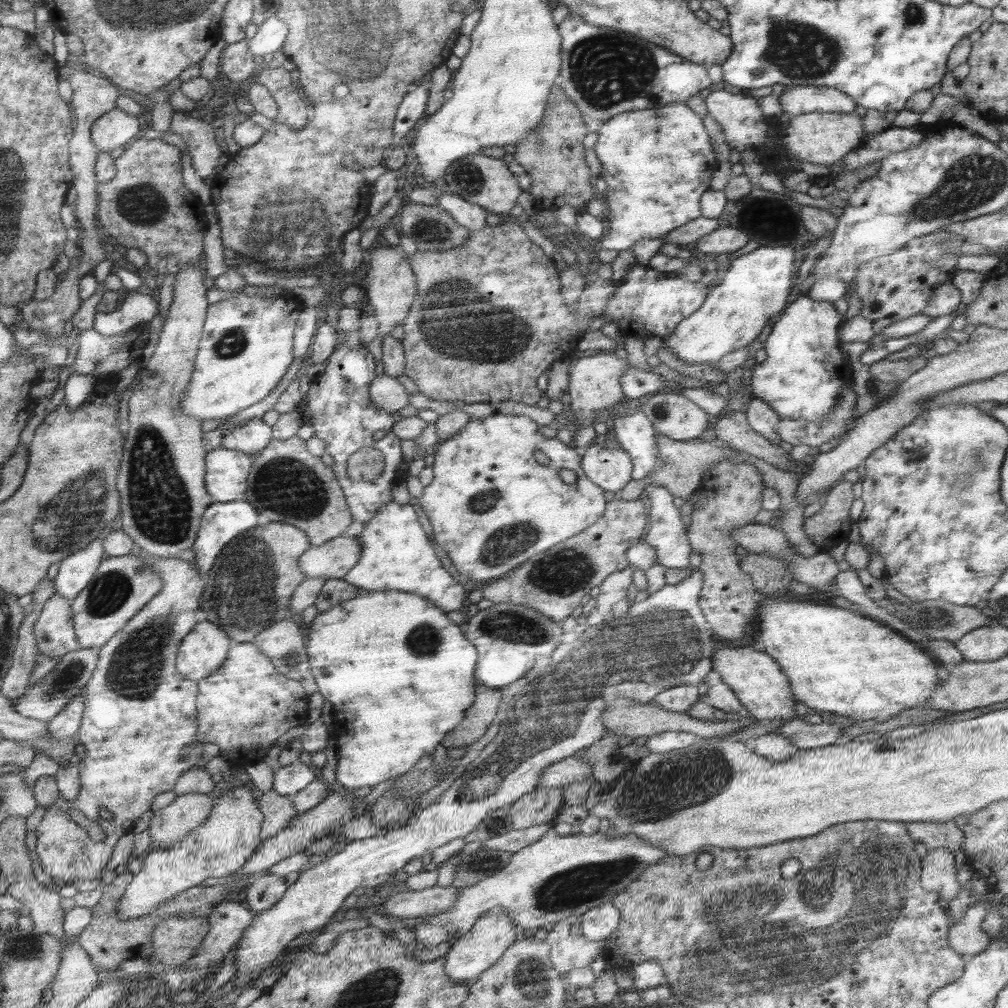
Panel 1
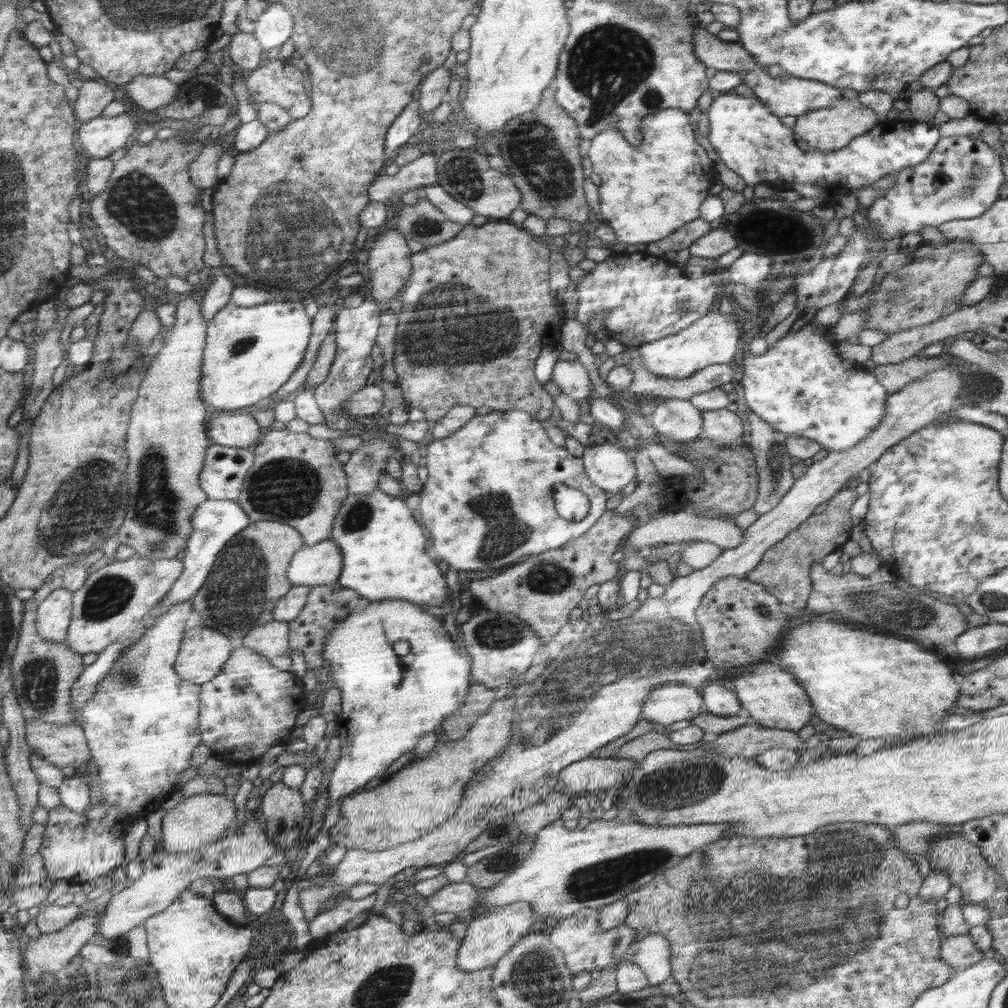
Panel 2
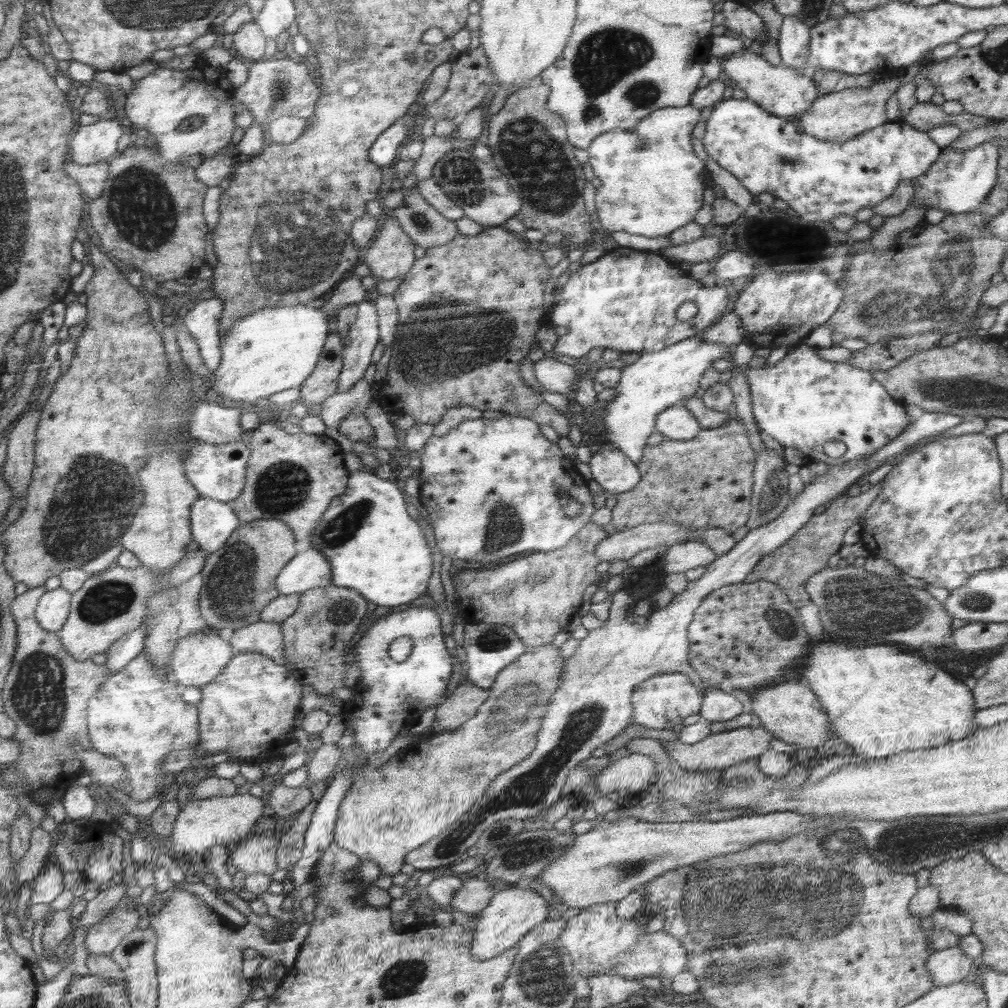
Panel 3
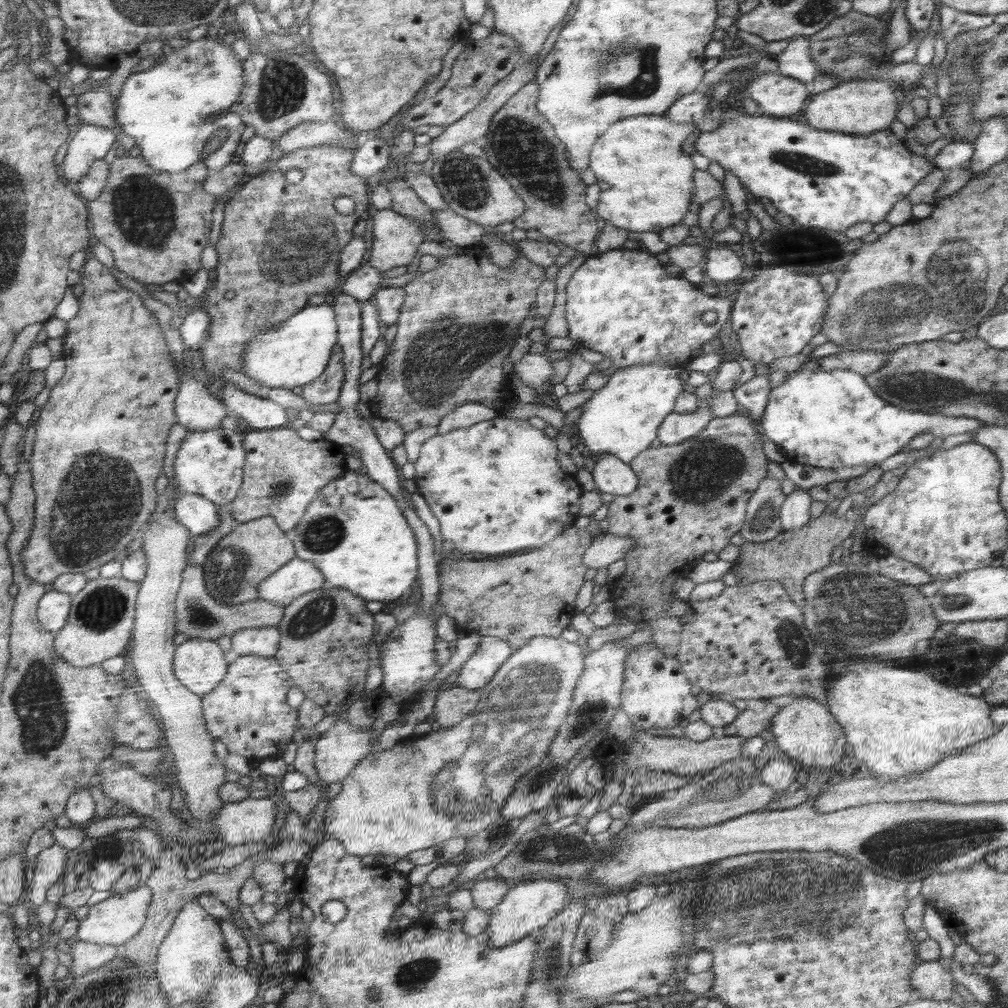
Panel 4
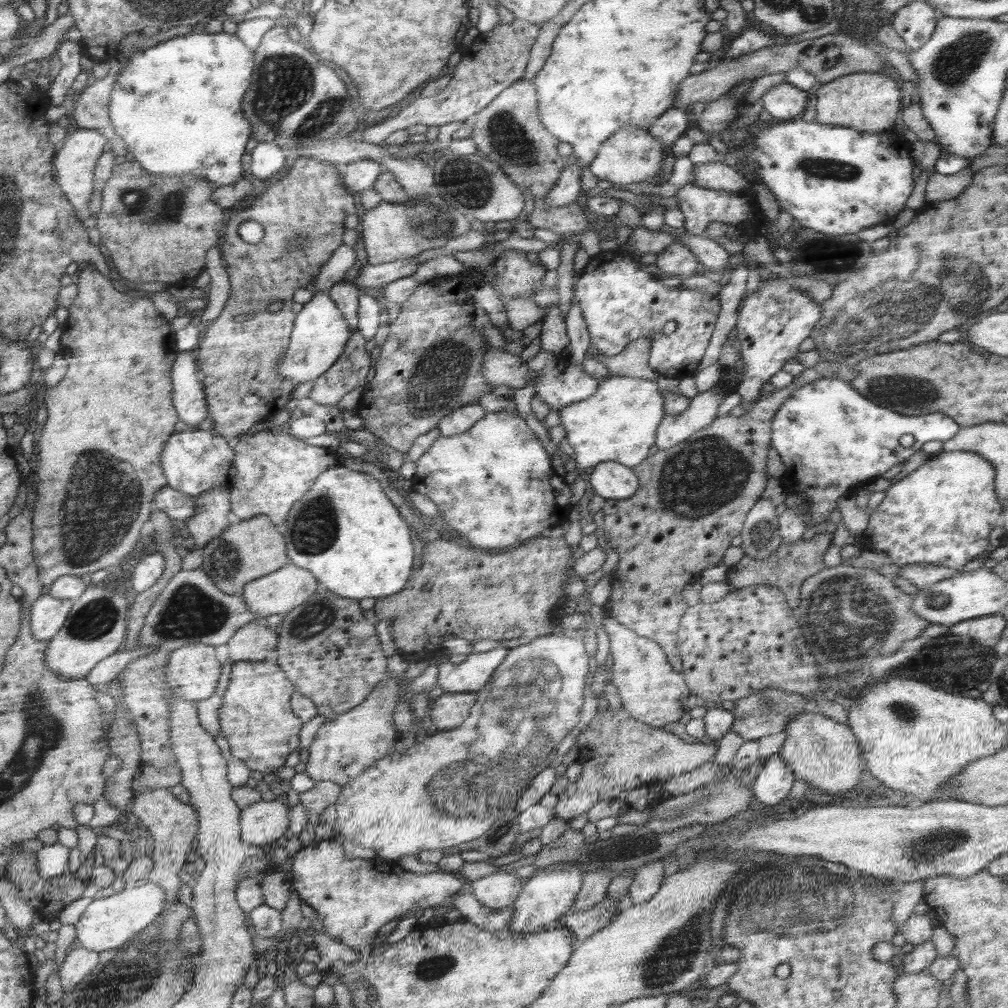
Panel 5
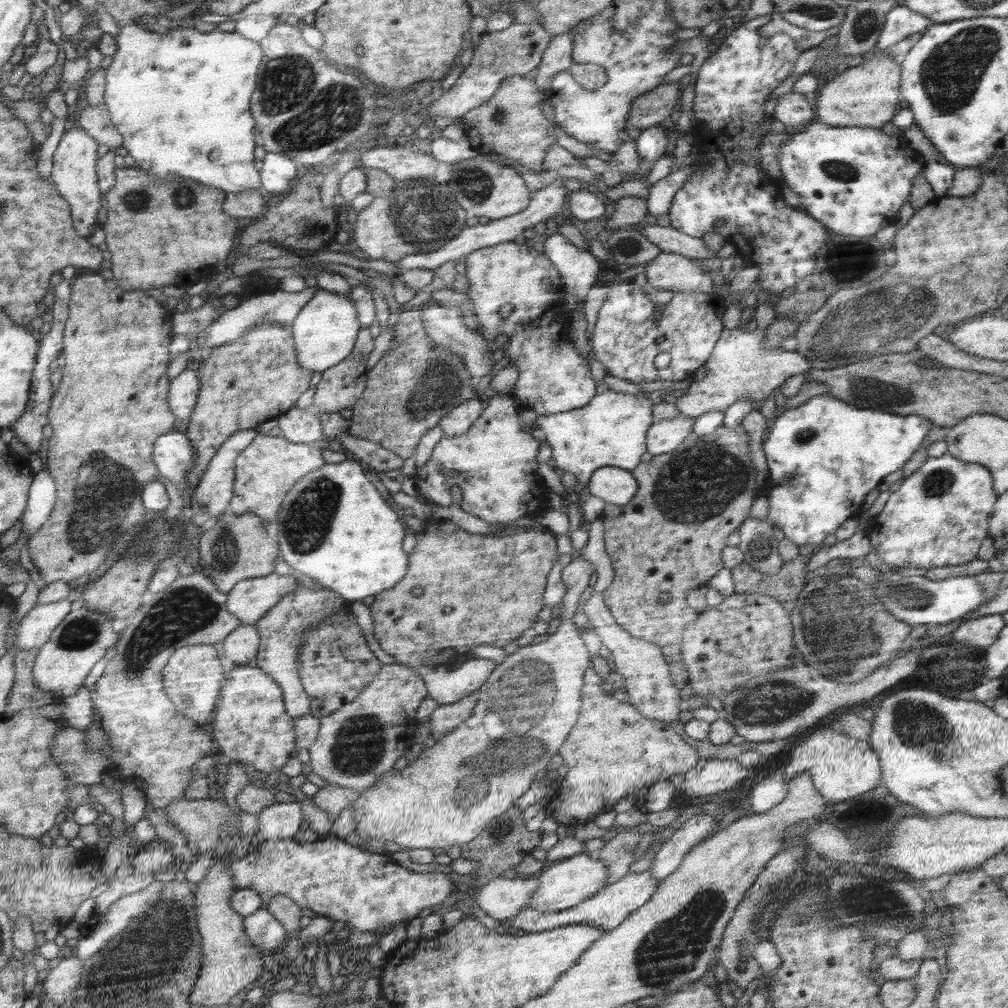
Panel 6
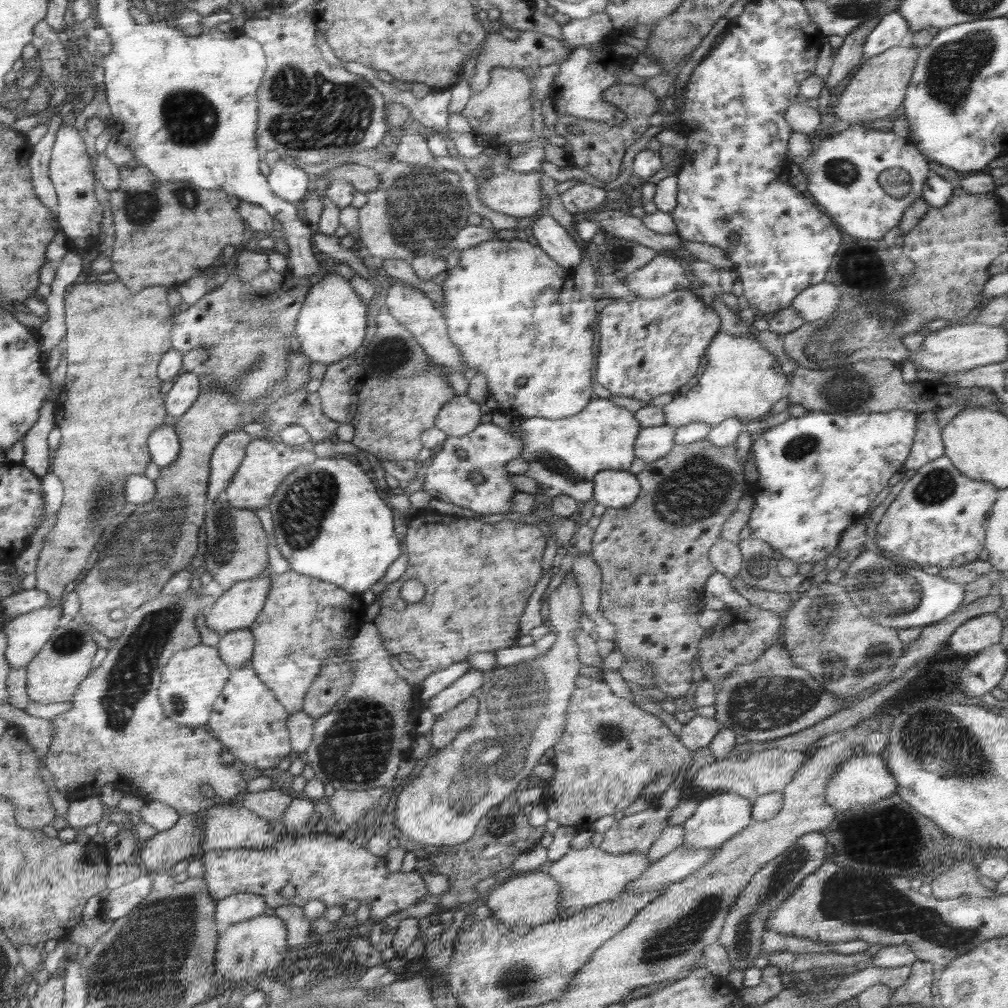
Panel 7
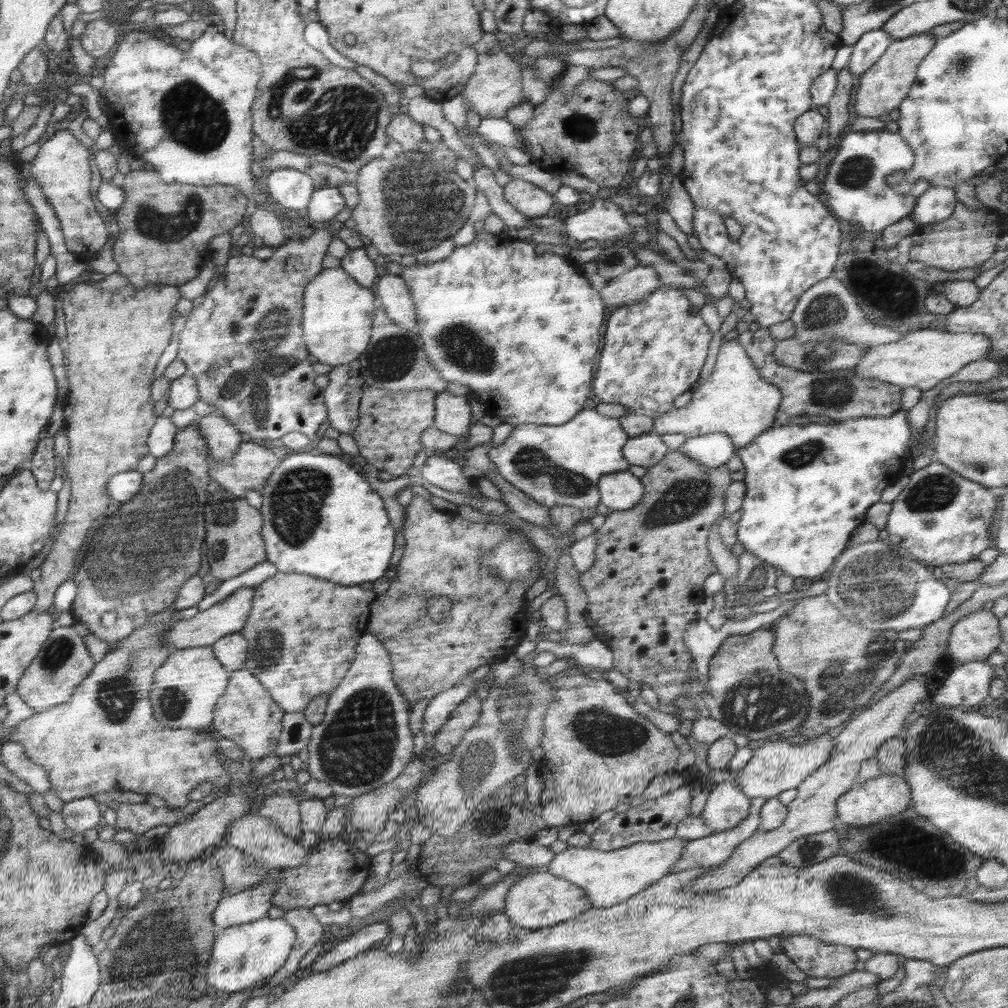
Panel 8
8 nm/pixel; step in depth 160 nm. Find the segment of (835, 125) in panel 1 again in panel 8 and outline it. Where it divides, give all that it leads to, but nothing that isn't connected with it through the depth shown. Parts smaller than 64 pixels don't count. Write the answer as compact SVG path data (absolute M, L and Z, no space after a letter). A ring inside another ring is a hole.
M930 32L914 34L890 43L885 53L861 76L854 110L858 116L886 116L886 112L900 106L908 97L916 80L918 65L936 44L936 37Z

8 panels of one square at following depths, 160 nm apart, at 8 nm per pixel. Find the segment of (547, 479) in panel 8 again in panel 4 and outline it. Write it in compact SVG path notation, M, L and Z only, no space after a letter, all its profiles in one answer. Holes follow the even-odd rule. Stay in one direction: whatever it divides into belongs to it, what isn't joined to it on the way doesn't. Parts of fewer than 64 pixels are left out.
M670 360L635 365L612 374L607 385L583 404L577 426L585 452L596 457L613 454L629 463L651 448L664 418L674 412L678 395L689 389L680 378L682 370L686 370L686 365L678 367Z

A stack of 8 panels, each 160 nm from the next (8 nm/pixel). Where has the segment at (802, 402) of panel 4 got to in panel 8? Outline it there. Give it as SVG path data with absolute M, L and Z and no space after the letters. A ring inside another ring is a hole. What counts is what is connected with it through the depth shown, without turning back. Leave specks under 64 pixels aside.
M898 410L898 413L888 418L859 417L858 419L842 422L816 421L813 419L812 422L806 425L789 424L771 427L766 433L757 436L750 444L735 451L740 456L746 471L744 479L741 480L746 485L746 496L741 504L742 515L736 528L737 542L744 546L744 551L747 550L755 554L764 562L780 569L783 574L789 574L794 578L805 578L807 583L824 577L831 566L835 564L835 561L838 560L840 554L843 553L843 550L847 548L847 542L854 529L866 523L864 516L866 516L868 506L872 506L880 500L880 492L886 486L898 482L898 476L902 475L902 468L905 468L904 464L908 462L904 458L910 456L908 442L910 442L911 434L912 431L910 431L910 425L908 425L908 411L902 410Z

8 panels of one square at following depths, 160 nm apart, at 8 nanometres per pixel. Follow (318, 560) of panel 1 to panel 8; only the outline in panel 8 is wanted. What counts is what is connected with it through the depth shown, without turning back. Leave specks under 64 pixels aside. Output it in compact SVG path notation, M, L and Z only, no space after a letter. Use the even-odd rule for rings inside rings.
M240 587L225 599L204 611L200 611L194 617L174 621L172 630L166 634L166 638L163 638L165 644L173 646L175 650L211 646L220 638L227 637L228 634L239 632L246 625L251 606L254 604L254 596L255 587Z

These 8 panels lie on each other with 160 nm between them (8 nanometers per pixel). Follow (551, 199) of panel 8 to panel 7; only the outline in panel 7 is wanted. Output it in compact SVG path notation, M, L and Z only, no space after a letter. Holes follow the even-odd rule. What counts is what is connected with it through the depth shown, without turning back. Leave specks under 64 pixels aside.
M539 168L521 173L497 169L485 182L478 182L478 192L484 206L508 216L534 216L542 208Z

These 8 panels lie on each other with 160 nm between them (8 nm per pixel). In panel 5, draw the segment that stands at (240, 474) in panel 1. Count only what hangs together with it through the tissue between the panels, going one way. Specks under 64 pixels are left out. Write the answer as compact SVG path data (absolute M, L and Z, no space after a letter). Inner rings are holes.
M189 428L168 437L162 452L163 474L170 488L194 498L208 490L226 490L230 493L236 478L234 457L235 449L224 436L214 433L214 430L204 432Z

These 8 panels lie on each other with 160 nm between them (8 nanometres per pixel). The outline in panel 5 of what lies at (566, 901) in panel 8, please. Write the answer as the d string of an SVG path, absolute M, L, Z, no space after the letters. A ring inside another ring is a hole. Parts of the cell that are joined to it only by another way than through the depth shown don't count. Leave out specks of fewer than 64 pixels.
M502 870L466 883L480 904L499 910L516 902L523 890L524 880L517 877L512 870Z

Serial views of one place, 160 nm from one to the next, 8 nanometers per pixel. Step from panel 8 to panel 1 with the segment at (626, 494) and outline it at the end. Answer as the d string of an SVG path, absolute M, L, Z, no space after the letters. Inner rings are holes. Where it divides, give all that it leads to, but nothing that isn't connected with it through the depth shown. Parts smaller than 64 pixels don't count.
M591 444L584 450L583 467L586 476L608 492L618 493L632 480L632 461L628 451L600 448Z

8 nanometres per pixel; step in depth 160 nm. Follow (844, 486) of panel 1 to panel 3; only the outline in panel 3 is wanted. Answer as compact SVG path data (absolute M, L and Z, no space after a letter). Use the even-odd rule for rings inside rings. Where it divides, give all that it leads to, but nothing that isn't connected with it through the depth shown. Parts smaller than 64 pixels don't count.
M882 481L871 486L867 492L861 493L854 498L839 496L831 501L824 512L813 515L810 521L798 532L794 533L790 541L780 545L774 553L768 553L766 557L758 562L756 568L748 574L746 582L765 580L777 584L789 599L792 599L796 606L804 606L812 602L806 592L806 581L817 572L827 566L828 559L836 553L840 553L844 546L844 534L850 526L857 523L859 516L865 514L872 500L878 497L882 489Z

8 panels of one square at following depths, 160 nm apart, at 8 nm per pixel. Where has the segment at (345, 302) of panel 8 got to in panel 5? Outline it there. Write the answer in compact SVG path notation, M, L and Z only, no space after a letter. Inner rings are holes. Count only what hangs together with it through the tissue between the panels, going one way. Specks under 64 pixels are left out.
M325 291L315 293L309 302L301 306L298 313L288 351L284 352L284 359L278 365L278 374L286 380L301 384L323 377L327 370L339 361L343 355L344 346L352 337L352 330L343 311Z

